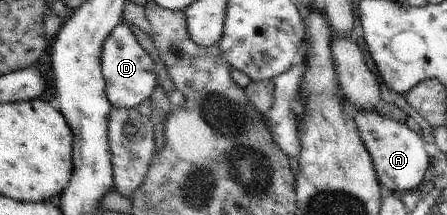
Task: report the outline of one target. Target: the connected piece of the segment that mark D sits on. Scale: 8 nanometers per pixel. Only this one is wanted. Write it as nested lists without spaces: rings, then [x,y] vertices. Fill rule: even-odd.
[[[127,23],[117,25],[106,38],[101,55],[101,72],[105,79],[106,97],[113,108],[137,108],[151,97],[158,85],[154,61],[144,50]]]

